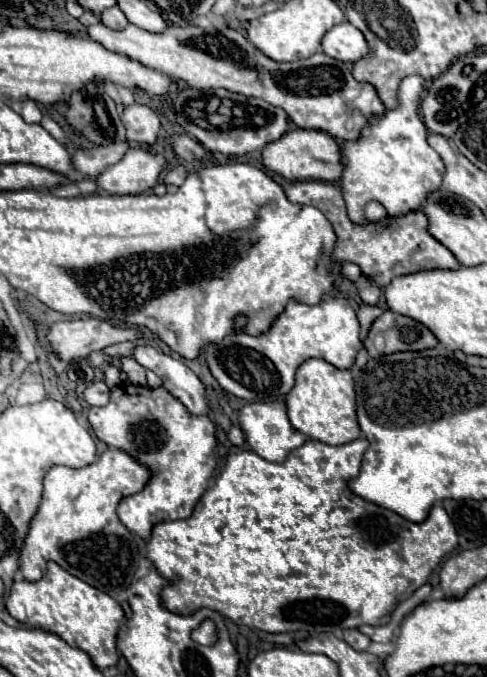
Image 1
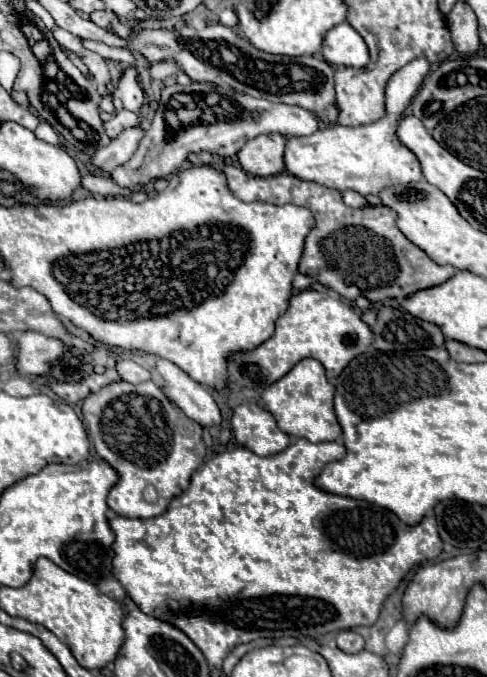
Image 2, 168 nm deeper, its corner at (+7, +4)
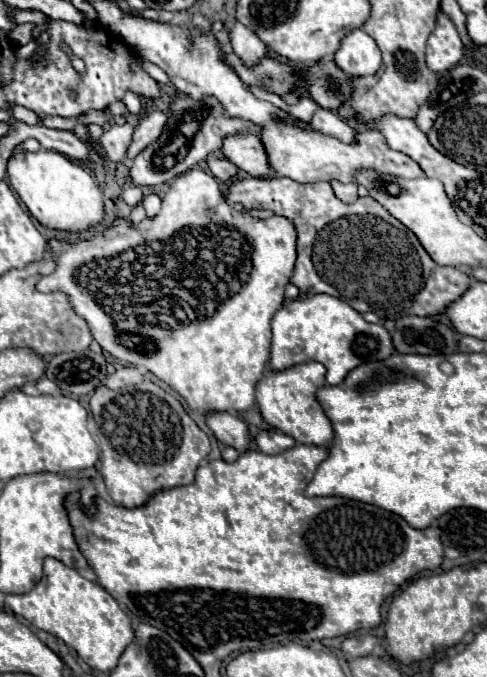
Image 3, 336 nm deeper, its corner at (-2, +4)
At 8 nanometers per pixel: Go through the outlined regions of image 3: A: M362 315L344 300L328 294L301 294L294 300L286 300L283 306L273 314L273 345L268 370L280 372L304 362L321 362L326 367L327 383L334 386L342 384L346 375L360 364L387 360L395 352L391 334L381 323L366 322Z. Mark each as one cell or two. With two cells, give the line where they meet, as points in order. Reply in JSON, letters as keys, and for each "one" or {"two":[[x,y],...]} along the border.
{"A":"one"}

